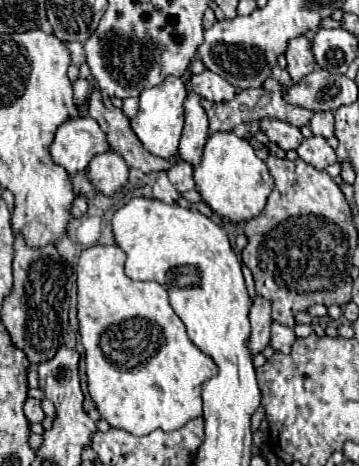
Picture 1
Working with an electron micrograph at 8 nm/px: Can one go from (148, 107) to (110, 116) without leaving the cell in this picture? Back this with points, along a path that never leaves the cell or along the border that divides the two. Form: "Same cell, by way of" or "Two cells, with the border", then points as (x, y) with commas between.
Two cells, with the border (130, 119), (131, 128), (137, 135), (138, 141), (141, 141), (141, 144), (153, 156), (158, 156), (165, 160), (174, 159)

